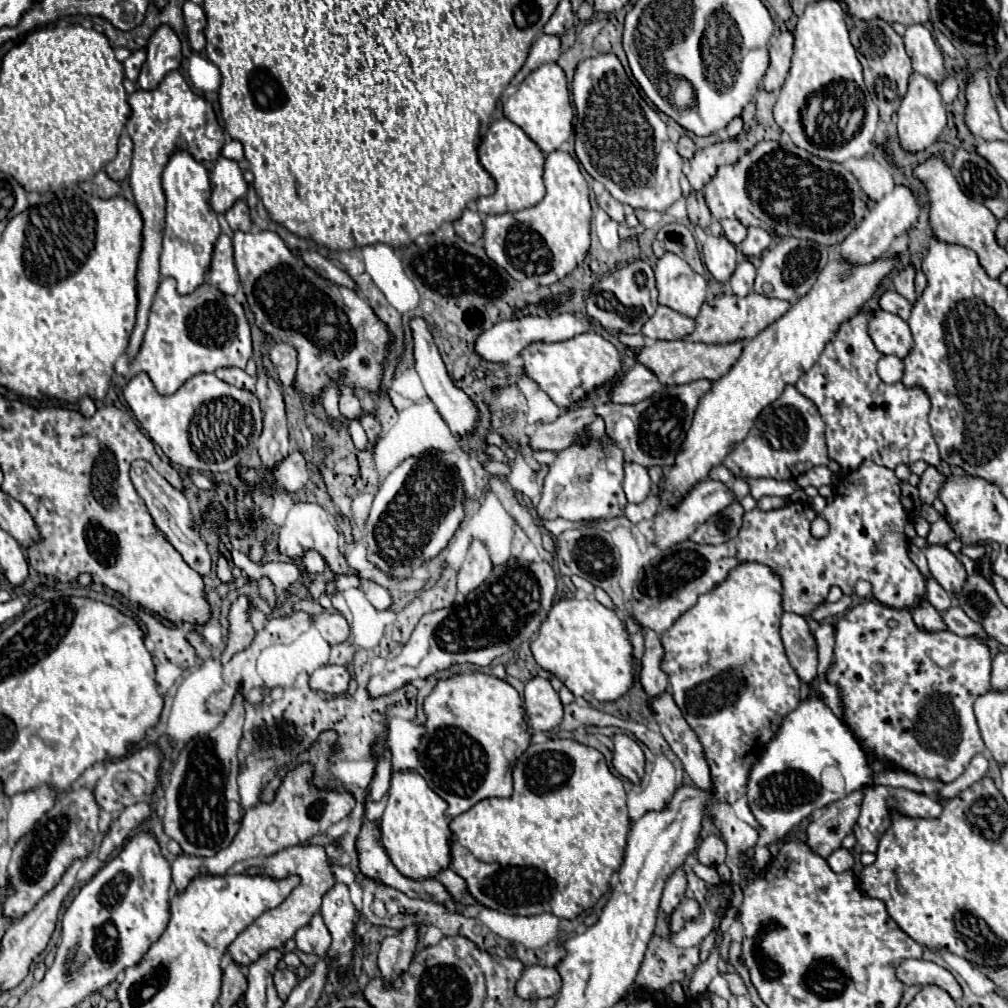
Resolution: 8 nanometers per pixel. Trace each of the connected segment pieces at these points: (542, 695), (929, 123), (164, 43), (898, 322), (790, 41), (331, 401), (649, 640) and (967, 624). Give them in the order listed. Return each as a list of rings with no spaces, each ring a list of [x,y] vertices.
[[[532,678],[526,682],[522,708],[530,730],[550,732],[562,720],[562,702],[548,678]]]
[[[918,72],[912,74],[910,84],[908,84],[908,92],[902,98],[902,104],[900,104],[896,114],[898,114],[898,136],[900,136],[900,142],[910,152],[924,150],[946,128],[946,108],[944,108],[942,96],[938,92],[938,86],[936,86],[936,82],[932,82],[930,78],[922,76]]]
[[[168,24],[158,26],[158,30],[152,34],[148,42],[148,58],[142,66],[136,86],[152,90],[152,86],[156,86],[156,82],[160,82],[164,74],[180,68],[180,62],[182,62],[182,52],[176,32]]]
[[[874,308],[870,312],[868,334],[876,350],[882,354],[894,354],[898,358],[904,358],[908,350],[912,350],[912,334],[908,322],[882,308]]]
[[[789,31],[782,32],[780,37],[784,37],[784,48],[774,46],[772,52],[769,52],[770,64],[764,78],[762,78],[762,86],[764,90],[772,92],[772,90],[780,90],[786,74],[788,74],[791,66],[791,58],[793,55],[794,37]]]
[[[330,380],[330,384],[324,388],[324,394],[322,394],[322,404],[324,404],[324,410],[326,410],[330,420],[342,418],[340,412],[338,412],[338,398],[340,398],[338,384],[336,384],[336,380]]]
[[[646,630],[646,650],[640,660],[640,686],[648,700],[662,696],[668,688],[668,678],[660,670],[660,640],[652,630]]]
[[[952,606],[944,612],[940,612],[940,616],[942,616],[942,620],[944,620],[944,624],[950,632],[954,632],[958,636],[980,636],[980,638],[986,640],[986,634],[984,634],[982,626],[976,626],[976,622],[972,622],[964,614],[964,610],[960,610],[958,606]]]

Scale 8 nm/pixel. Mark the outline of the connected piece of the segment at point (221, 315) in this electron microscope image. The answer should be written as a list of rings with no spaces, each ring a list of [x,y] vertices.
[[[164,278],[156,292],[148,330],[144,334],[142,346],[134,356],[126,380],[140,372],[146,372],[158,394],[174,394],[188,378],[214,372],[222,366],[244,368],[252,356],[250,324],[242,304],[210,284],[200,286],[200,290],[180,296],[176,292],[176,280]]]

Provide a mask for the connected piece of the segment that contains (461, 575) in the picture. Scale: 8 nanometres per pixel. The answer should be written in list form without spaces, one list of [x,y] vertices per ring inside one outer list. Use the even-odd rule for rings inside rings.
[[[474,540],[458,572],[458,592],[468,594],[468,590],[474,590],[476,586],[480,586],[480,582],[484,582],[488,574],[492,574],[492,560],[490,560],[488,548],[480,540]]]

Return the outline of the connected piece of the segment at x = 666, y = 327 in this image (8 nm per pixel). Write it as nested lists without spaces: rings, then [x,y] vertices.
[[[658,306],[656,314],[642,326],[642,334],[652,340],[682,340],[692,334],[696,322],[668,306]]]

